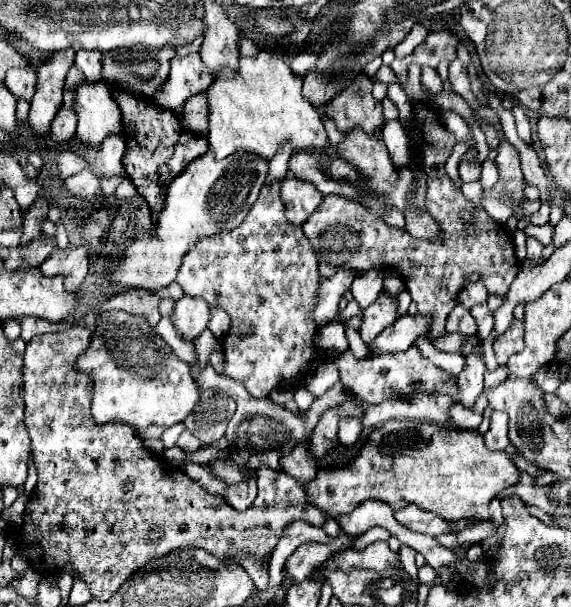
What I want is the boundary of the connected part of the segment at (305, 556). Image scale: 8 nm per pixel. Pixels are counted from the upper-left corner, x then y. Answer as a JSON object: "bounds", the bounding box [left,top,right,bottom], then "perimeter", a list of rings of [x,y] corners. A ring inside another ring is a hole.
{"bounds":[282,535,352,583],"perimeter":[[[340,535],[336,539],[332,539],[330,543],[304,543],[300,545],[284,563],[282,567],[282,575],[292,577],[292,583],[302,583],[304,579],[308,579],[312,575],[312,571],[316,569],[316,565],[322,565],[324,561],[328,561],[334,553],[350,547],[352,539],[346,535]]]}

